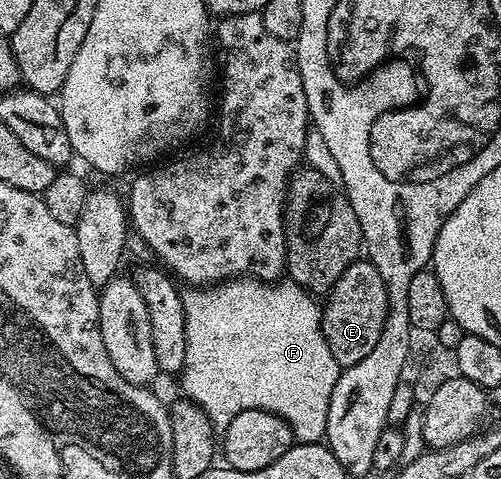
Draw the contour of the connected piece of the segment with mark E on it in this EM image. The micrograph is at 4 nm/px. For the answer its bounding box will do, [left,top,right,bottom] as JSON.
[321,257,388,369]

